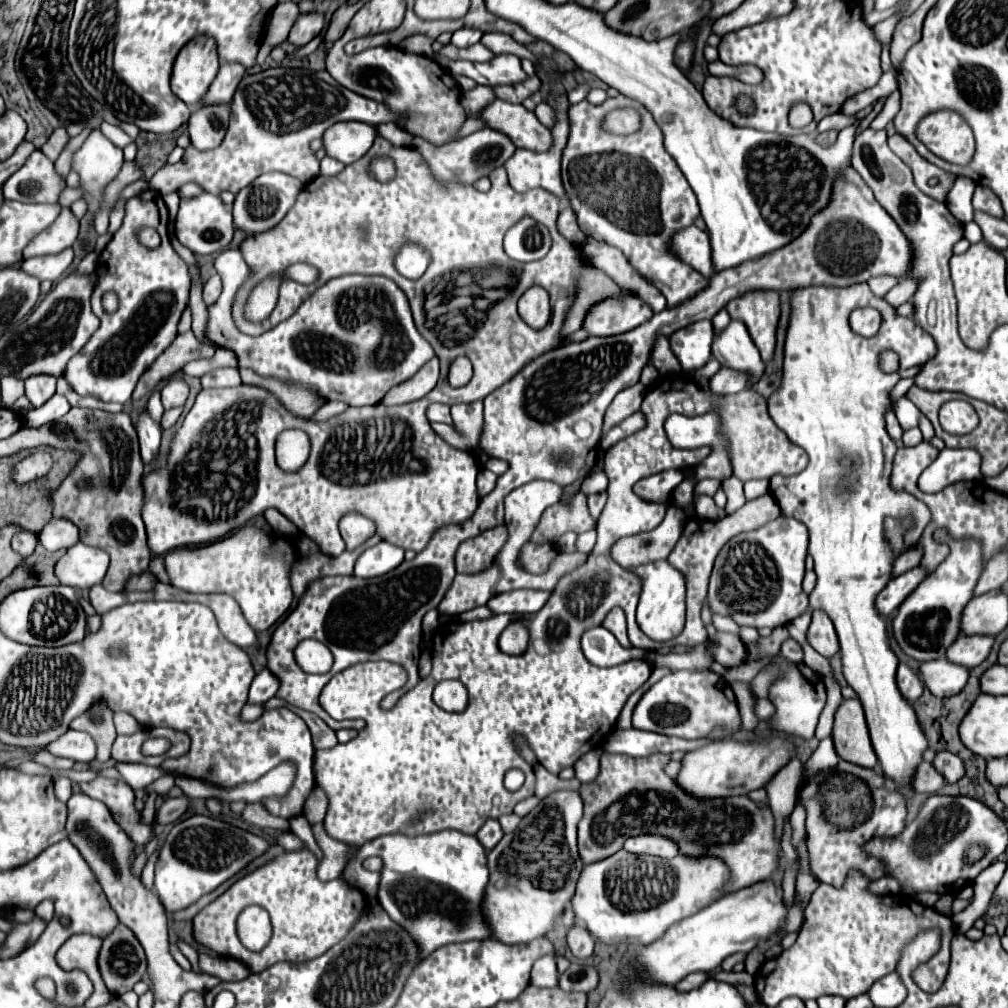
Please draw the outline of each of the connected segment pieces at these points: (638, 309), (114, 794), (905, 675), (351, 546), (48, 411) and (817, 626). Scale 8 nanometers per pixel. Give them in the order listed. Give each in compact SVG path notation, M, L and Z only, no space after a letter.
M632 294L630 298L626 298L626 302L600 302L598 306L594 306L594 310L590 310L590 318L586 318L584 328L590 332L590 336L614 336L614 334L628 332L648 322L650 318L652 318L650 306L644 304L636 294Z
M94 778L92 782L82 784L82 792L94 800L100 800L108 806L114 820L120 828L136 842L146 844L152 834L152 824L142 822L142 812L134 806L134 790L124 782L114 782L108 778Z
M900 664L898 666L898 672L896 672L896 684L898 684L898 690L900 694L908 700L908 702L914 702L920 698L924 686L918 678L918 674L914 670L910 670L906 664Z
M346 514L340 520L340 534L346 542L346 550L350 552L362 546L370 536L374 536L374 532L376 532L374 522L370 522L368 518L360 514Z
M54 394L44 406L32 410L26 414L26 426L32 426L32 428L38 428L46 422L54 422L58 418L62 418L66 412L70 410L70 404L64 396L60 394Z
M824 612L812 614L808 642L818 654L822 654L826 658L832 658L838 652L838 636L834 630L834 624L830 622L830 618Z

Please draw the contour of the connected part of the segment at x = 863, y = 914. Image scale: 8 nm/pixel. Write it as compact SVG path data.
M852 872L842 890L826 884L814 890L796 942L778 956L778 964L776 960L768 960L762 966L762 974L756 976L754 988L764 1006L776 1006L788 996L808 1000L836 994L850 1000L866 994L876 980L896 970L902 948L912 942L918 932L930 928L944 932L944 944L936 952L936 960L918 966L916 982L926 992L936 992L942 986L950 964L950 940L954 936L952 920L922 904L920 914L916 914L912 908L916 902L908 896L874 896L866 888L866 878Z

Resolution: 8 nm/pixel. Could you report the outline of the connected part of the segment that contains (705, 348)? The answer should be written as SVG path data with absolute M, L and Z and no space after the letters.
M710 320L694 322L686 328L676 330L668 340L674 356L680 360L684 370L702 368L710 358L714 330Z

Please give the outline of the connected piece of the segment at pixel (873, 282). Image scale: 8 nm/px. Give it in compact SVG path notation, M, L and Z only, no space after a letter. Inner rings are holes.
M878 276L878 278L870 278L868 280L868 286L870 286L870 290L876 294L876 296L884 296L890 288L894 288L896 284L898 284L900 280L898 278L894 278L894 276Z

